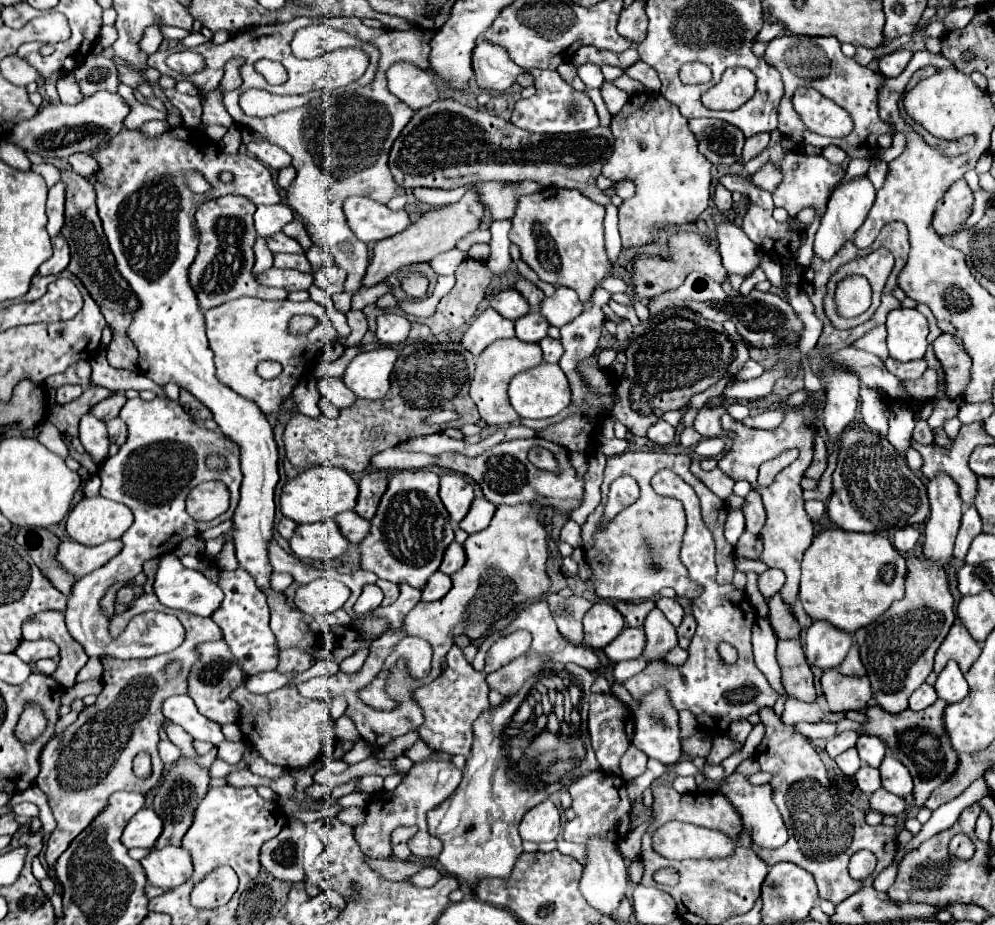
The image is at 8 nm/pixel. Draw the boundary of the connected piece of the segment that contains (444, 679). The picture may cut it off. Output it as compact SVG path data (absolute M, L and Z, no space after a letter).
M452 646L448 656L448 668L442 672L434 682L428 686L422 686L414 692L416 702L424 710L424 724L418 728L420 740L434 752L444 754L470 754L472 746L472 722L490 706L488 702L488 684L482 676L482 672L474 672L474 668L466 662L462 650L458 646Z

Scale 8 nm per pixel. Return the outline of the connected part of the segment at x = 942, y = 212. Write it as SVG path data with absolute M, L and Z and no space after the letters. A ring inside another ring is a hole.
M966 180L954 182L944 192L944 196L940 198L940 202L936 204L934 218L932 218L932 228L940 236L952 234L954 232L952 228L970 216L972 204L974 204L974 194L968 188Z

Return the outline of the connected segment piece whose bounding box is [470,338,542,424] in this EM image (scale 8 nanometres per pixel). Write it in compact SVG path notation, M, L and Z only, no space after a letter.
M510 338L510 340L498 340L494 344L490 344L476 360L476 374L474 380L470 384L470 396L482 416L482 420L486 424L512 424L518 422L520 416L514 412L514 408L508 402L506 396L506 388L508 382L512 380L512 376L516 376L518 372L524 372L528 368L534 368L542 362L542 350L538 344L530 344L530 342L522 342L518 338Z

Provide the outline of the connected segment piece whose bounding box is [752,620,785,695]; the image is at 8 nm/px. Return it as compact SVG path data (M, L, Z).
M756 620L754 632L752 632L752 646L754 646L754 658L756 666L768 676L770 685L780 694L784 694L782 682L780 682L780 666L776 660L776 634L772 626L764 620Z

